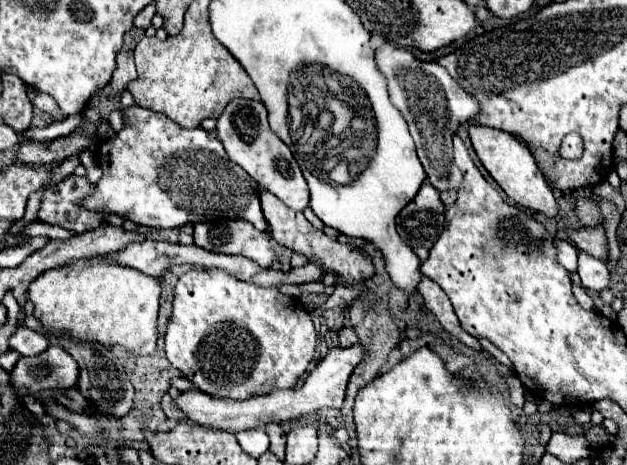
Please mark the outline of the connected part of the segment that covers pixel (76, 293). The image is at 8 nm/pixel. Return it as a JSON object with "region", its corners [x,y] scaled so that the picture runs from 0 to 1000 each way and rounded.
{"region":[[[124,557],[115,570],[80,578],[48,613],[54,682],[67,699],[67,720],[108,720],[115,733],[195,742],[214,763],[242,763],[249,751],[249,686],[255,643],[255,600],[217,578],[153,557]]]}

